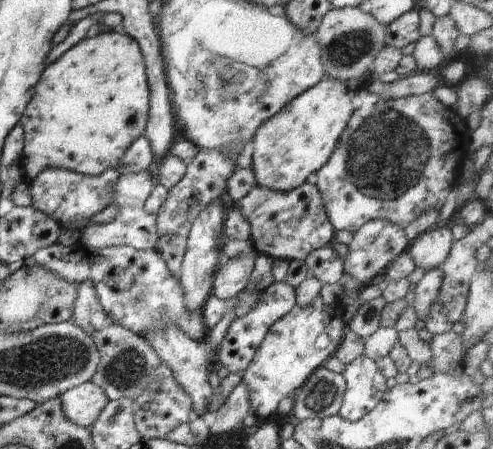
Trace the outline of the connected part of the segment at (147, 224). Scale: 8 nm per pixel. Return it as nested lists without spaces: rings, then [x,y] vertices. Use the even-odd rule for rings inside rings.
[[[144,171],[121,175],[115,183],[115,196],[111,204],[118,206],[118,214],[109,224],[92,223],[81,230],[80,244],[86,249],[98,250],[103,248],[130,245],[135,249],[156,249],[158,242],[157,215],[146,212],[145,202],[152,194],[157,181],[154,176]]]

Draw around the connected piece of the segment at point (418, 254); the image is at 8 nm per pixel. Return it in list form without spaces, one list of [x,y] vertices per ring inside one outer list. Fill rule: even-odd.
[[[436,224],[436,226],[421,234],[412,242],[407,247],[406,252],[418,268],[429,271],[441,268],[448,258],[453,242],[451,229],[446,228],[445,224]]]

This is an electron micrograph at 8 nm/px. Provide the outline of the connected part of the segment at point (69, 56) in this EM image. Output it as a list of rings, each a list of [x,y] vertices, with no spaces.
[[[122,30],[86,37],[48,64],[19,122],[25,132],[19,160],[25,181],[29,183],[47,168],[74,171],[89,177],[116,168],[128,147],[143,136],[147,127],[151,94],[145,68],[139,44]]]

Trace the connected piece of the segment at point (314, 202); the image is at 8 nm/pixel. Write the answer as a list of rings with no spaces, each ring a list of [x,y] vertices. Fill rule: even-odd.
[[[307,180],[290,192],[276,192],[255,186],[239,203],[228,203],[227,210],[240,205],[241,213],[251,226],[250,241],[258,254],[288,261],[304,261],[316,249],[334,241],[332,224],[328,220],[318,188]]]

